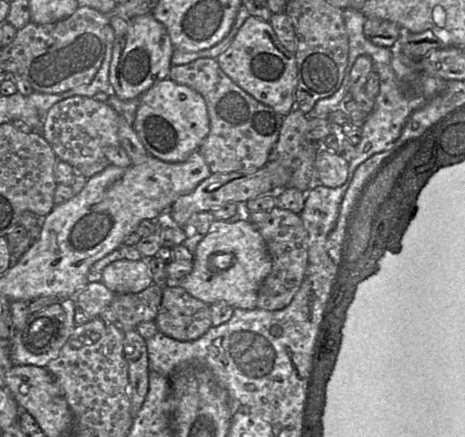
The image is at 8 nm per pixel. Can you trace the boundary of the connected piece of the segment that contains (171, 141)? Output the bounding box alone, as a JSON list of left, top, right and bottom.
[133,78,210,163]

